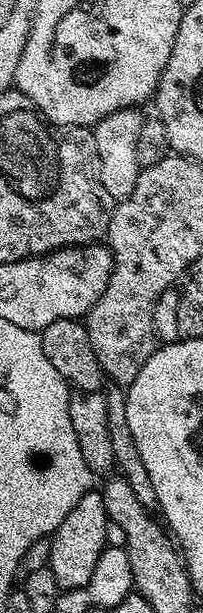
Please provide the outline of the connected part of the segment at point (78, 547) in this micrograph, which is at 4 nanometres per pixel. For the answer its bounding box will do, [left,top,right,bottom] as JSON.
[48,491,110,590]

